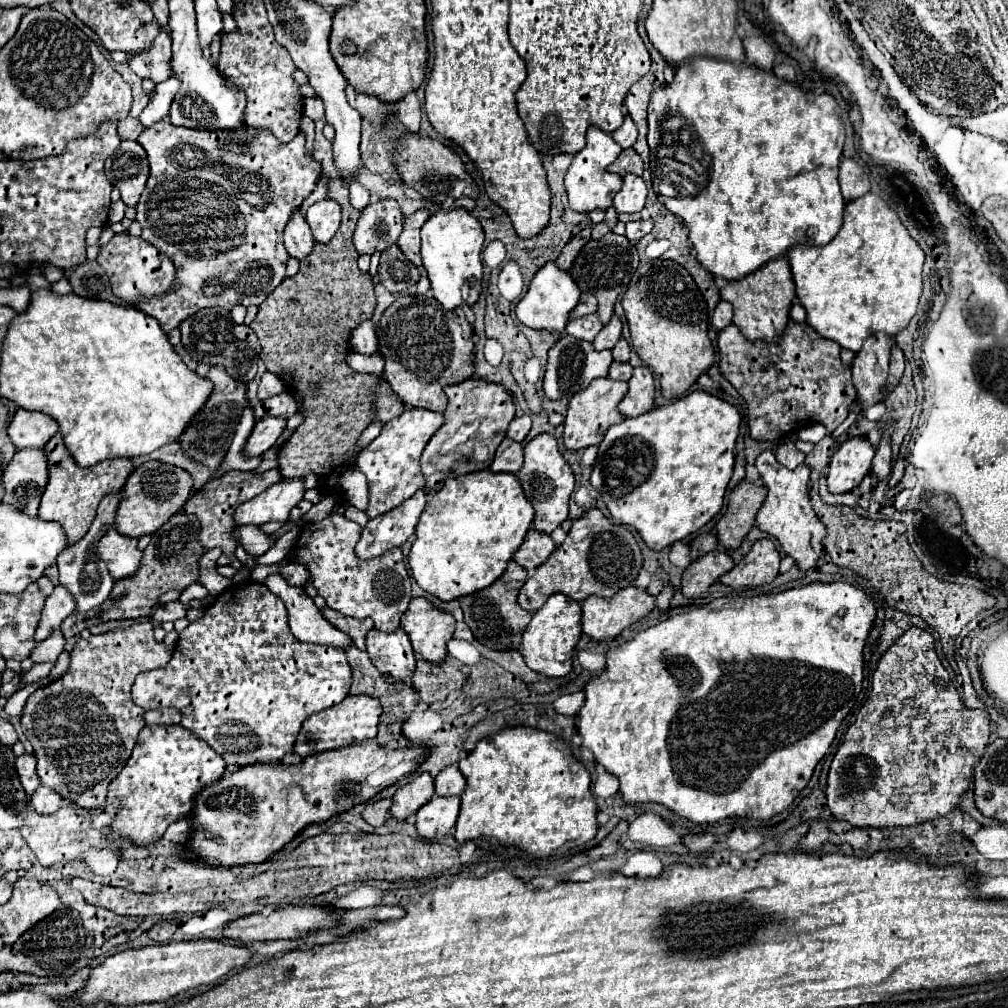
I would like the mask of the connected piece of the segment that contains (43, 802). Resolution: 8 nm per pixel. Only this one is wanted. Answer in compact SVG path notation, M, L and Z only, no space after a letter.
M39 785L39 789L33 793L31 797L31 803L35 807L37 813L41 815L49 815L49 813L55 813L61 805L61 795L55 793L53 789L45 787L45 785Z

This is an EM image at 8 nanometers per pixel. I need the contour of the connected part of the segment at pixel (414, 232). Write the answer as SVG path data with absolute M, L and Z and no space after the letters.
M419 209L419 211L415 211L413 215L405 217L403 231L401 231L399 239L397 239L397 247L399 247L399 249L407 255L407 259L409 259L413 265L417 265L417 267L421 267L421 255L419 255L419 251L421 251L421 239L419 239L419 229L421 229L421 225L427 221L429 215L431 215L431 213L429 213L427 209Z

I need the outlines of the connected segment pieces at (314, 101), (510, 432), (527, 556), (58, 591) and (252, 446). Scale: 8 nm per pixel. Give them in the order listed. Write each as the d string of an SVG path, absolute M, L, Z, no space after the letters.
M307 97L305 107L303 107L303 115L313 121L323 119L323 101L319 97Z
M521 415L521 417L515 417L511 423L509 423L509 429L507 429L507 437L513 439L513 441L523 441L527 437L531 429L531 419L527 415Z
M529 529L529 533L525 535L525 541L521 543L521 547L515 551L513 559L525 567L525 569L535 569L541 563L547 561L547 557L555 551L555 543L549 535Z
M55 587L55 591L45 599L41 619L35 631L35 641L47 639L53 631L59 629L59 625L75 611L75 601L71 593L65 587Z
M269 417L269 419L257 421L249 439L245 441L243 455L261 457L277 441L277 437L281 435L283 429L285 429L285 419L281 419L281 417Z

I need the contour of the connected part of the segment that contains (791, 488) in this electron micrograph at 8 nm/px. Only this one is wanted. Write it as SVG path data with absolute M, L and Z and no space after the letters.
M761 451L757 461L755 461L755 467L757 471L761 473L761 479L765 483L765 487L769 489L761 509L757 511L757 517L755 517L755 525L773 535L781 549L795 559L797 567L807 571L807 569L813 569L819 559L821 559L821 553L823 553L823 537L825 537L825 525L817 519L817 515L813 513L811 509L811 503L809 503L809 467L805 463L801 463L795 471L791 469L785 469L783 465L777 463L773 451Z

